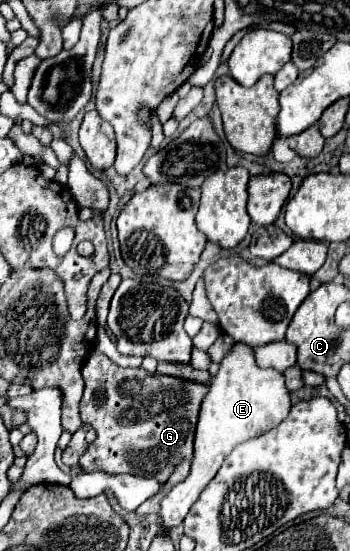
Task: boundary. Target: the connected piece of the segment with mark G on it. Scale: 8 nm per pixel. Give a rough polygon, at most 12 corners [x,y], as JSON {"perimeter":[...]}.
{"perimeter":[[82,368],[84,472],[166,484],[192,460],[208,384]]}

